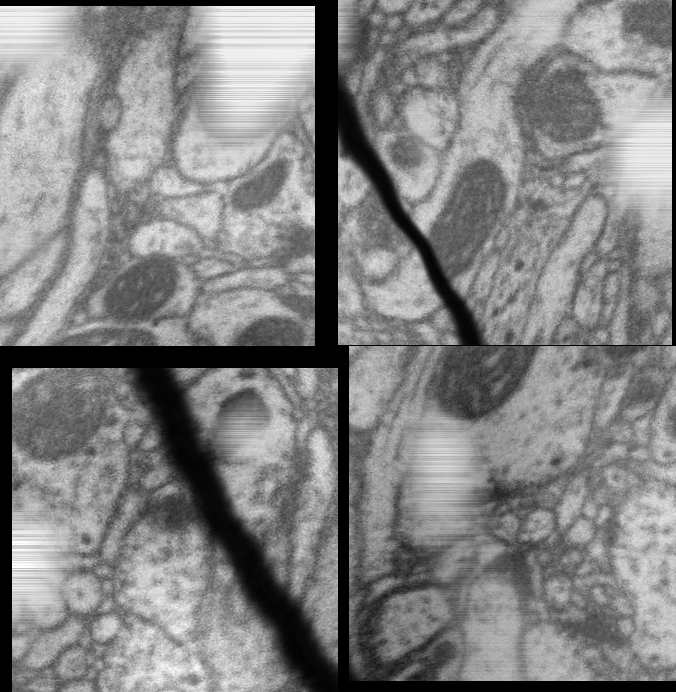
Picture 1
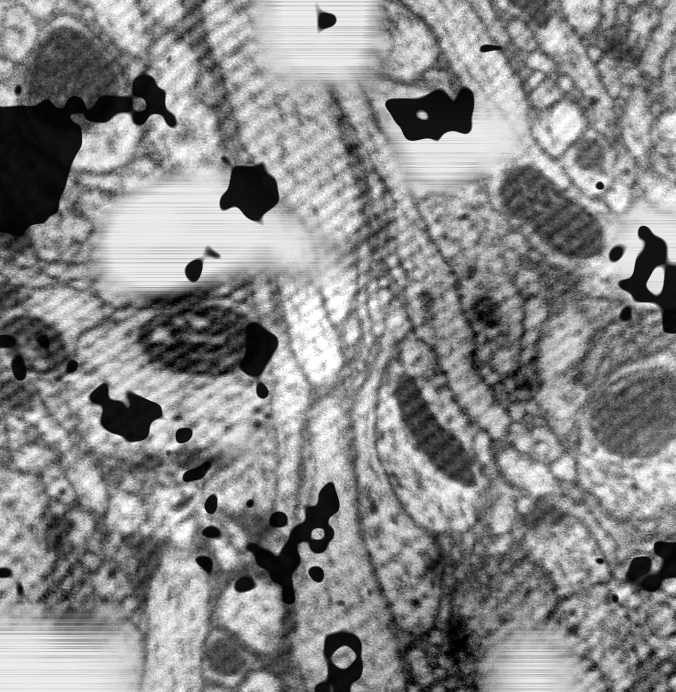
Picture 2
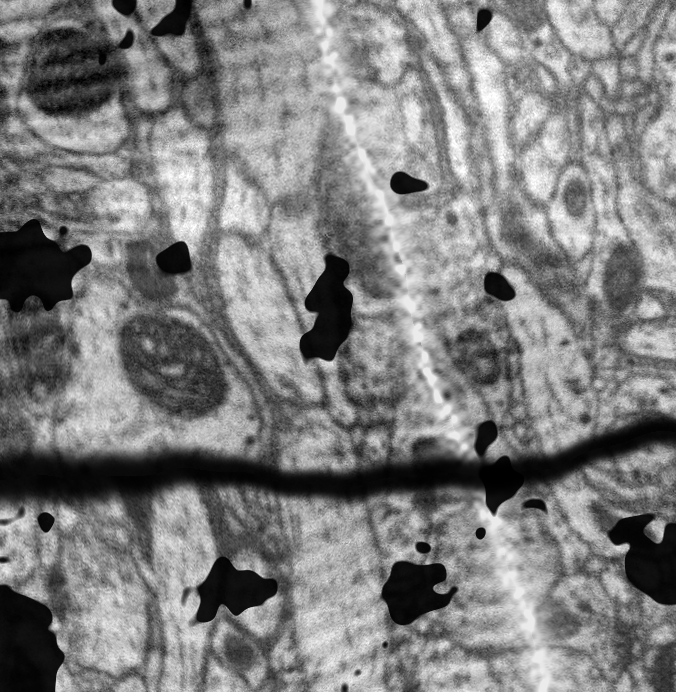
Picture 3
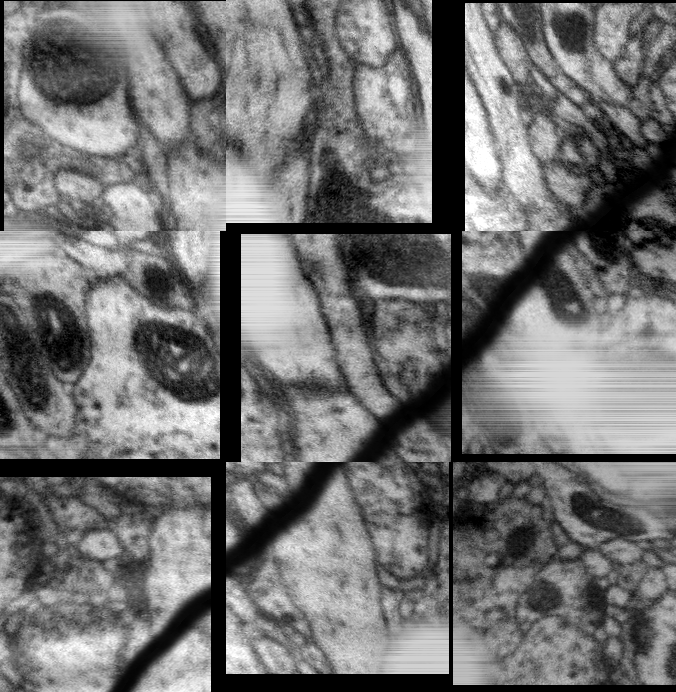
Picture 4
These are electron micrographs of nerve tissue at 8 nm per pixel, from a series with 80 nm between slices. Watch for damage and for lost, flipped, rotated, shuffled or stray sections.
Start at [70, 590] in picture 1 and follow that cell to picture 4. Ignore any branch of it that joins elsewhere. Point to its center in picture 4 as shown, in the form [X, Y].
[625, 553]

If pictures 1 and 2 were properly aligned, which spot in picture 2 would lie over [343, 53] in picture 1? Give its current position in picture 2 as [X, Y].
[624, 55]

